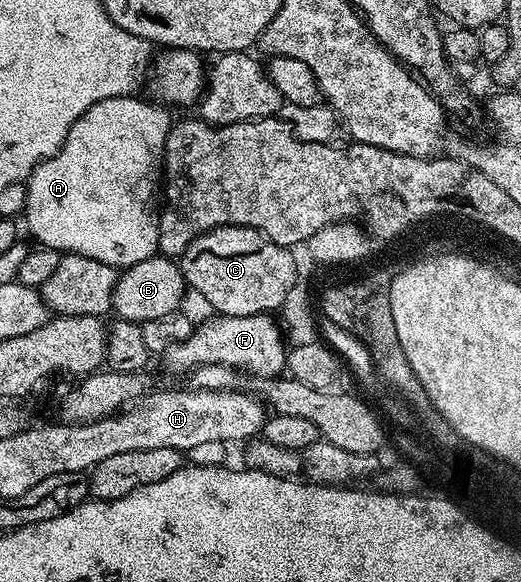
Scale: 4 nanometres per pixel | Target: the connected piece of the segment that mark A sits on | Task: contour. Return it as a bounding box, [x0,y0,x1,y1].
[25,95,173,270]

